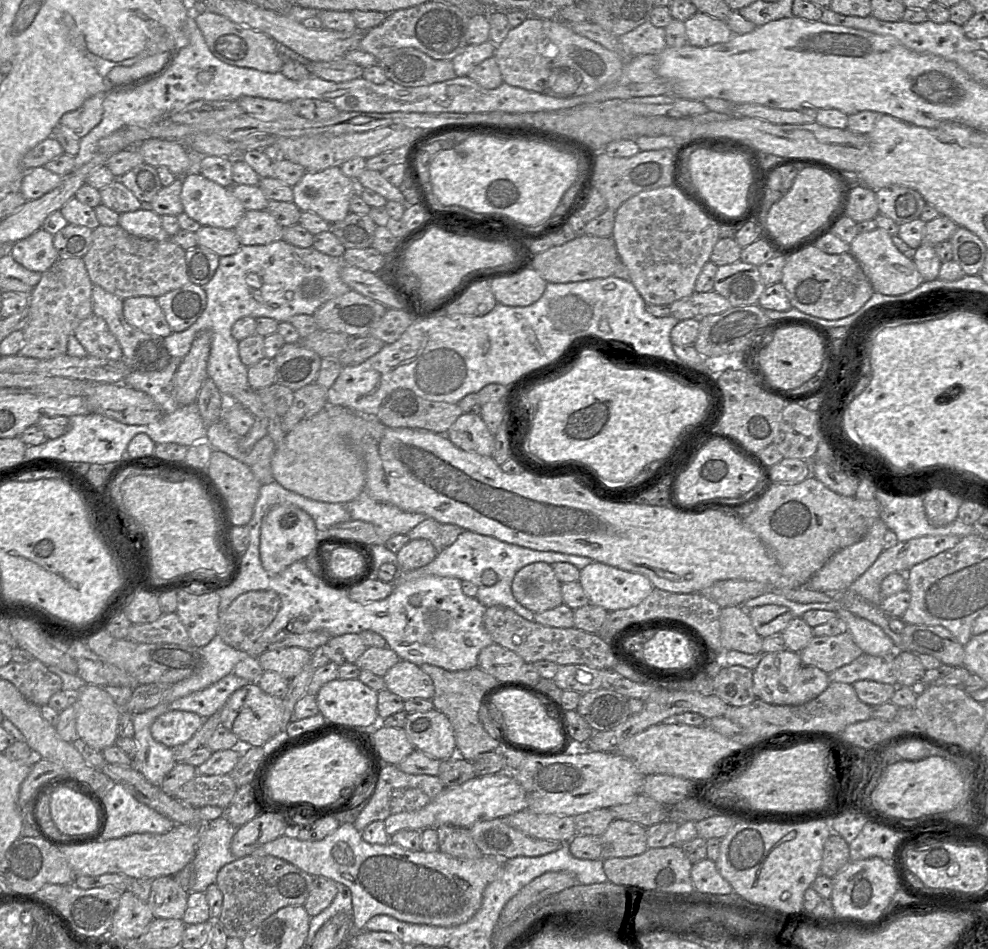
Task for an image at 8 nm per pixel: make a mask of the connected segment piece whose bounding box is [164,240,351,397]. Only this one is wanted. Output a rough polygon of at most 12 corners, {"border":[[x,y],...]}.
{"border":[[283,240],[219,259],[206,307],[164,338],[184,358],[213,333],[207,376],[251,389],[232,336],[289,322],[351,289],[341,257]]}

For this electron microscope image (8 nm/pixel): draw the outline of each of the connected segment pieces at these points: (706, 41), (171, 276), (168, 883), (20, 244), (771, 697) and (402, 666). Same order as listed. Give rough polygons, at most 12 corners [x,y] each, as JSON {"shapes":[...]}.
{"shapes":[[[698,11],[684,25],[688,44],[706,48],[734,35],[724,21]],[[99,225],[82,258],[93,285],[122,300],[190,283],[171,239]],[[172,876],[151,881],[154,918],[182,919],[188,891]],[[39,229],[15,242],[11,255],[43,273],[60,258],[53,236]],[[799,652],[764,653],[753,672],[756,698],[804,704],[828,673]],[[400,660],[383,676],[404,701],[432,700],[434,684],[420,666]]]}

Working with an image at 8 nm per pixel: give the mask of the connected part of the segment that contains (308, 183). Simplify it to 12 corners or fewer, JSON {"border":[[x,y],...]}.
{"border":[[339,166],[306,171],[292,187],[302,211],[329,223],[349,213],[357,181]]}

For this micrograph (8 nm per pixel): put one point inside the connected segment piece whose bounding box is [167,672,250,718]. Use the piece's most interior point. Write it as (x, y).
(205, 702)

